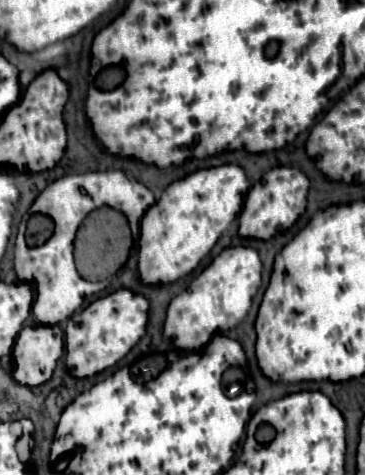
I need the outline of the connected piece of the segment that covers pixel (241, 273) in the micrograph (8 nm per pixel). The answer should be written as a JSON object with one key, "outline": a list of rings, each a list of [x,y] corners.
{"outline":[[[243,245],[223,249],[211,261],[211,265],[193,279],[189,285],[191,289],[185,289],[169,303],[165,317],[165,337],[169,337],[183,351],[199,351],[213,335],[219,331],[229,331],[241,323],[253,303],[253,295],[261,285],[261,269],[263,265],[255,249]]]}

